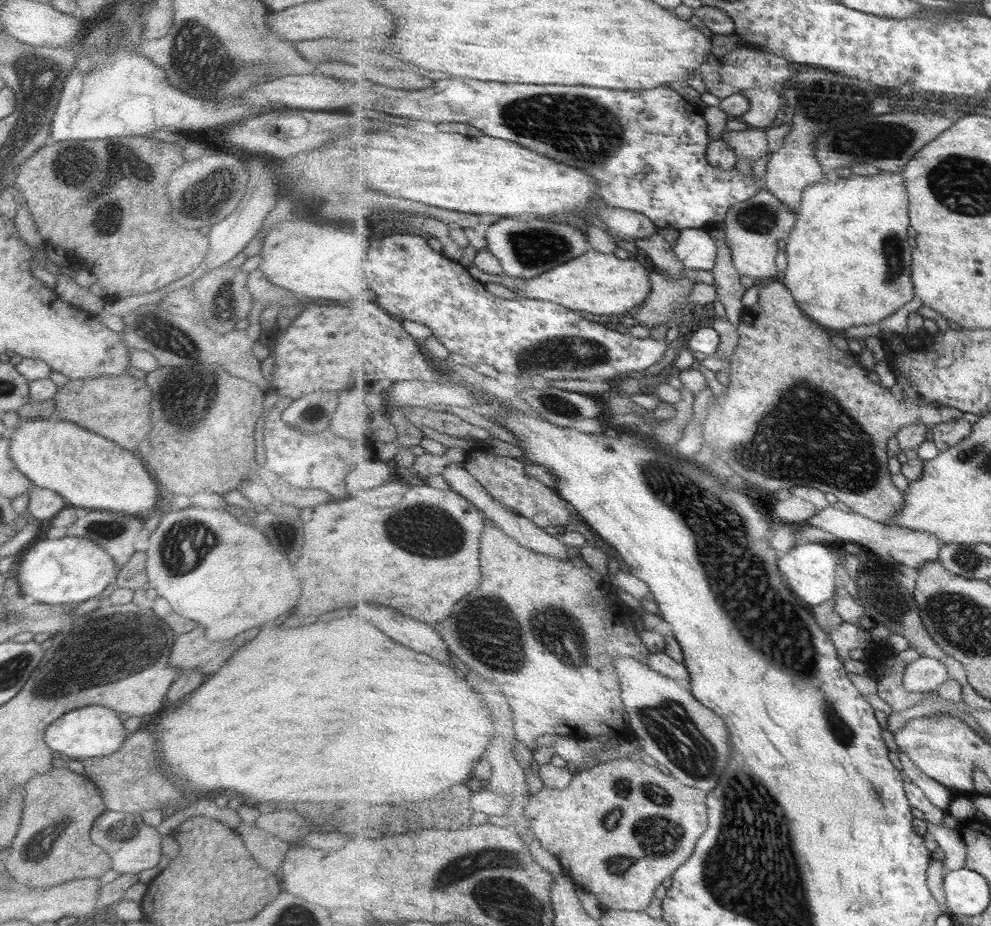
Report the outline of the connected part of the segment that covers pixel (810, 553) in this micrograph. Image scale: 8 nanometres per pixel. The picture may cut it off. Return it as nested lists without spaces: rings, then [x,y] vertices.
[[[803,543],[796,545],[789,553],[781,556],[779,566],[788,578],[791,589],[804,600],[808,607],[820,606],[835,596],[836,586],[840,585],[837,571],[838,558],[835,549],[825,543]]]

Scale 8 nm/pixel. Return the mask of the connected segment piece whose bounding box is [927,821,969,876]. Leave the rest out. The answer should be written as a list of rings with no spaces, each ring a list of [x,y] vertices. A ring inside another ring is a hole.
[[[927,821],[927,830],[934,836],[934,840],[943,849],[945,859],[943,860],[944,874],[950,871],[962,870],[968,866],[969,846],[957,828],[947,828]]]

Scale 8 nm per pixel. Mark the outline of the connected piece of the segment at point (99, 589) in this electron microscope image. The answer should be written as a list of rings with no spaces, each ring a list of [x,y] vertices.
[[[65,535],[58,539],[38,540],[19,556],[21,570],[17,579],[23,594],[46,604],[84,602],[110,588],[116,562],[108,552],[91,540]]]

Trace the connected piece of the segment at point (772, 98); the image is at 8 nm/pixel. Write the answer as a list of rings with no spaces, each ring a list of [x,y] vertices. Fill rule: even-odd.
[[[755,89],[743,93],[751,101],[749,111],[743,117],[756,129],[766,129],[772,126],[778,114],[782,114],[782,107],[786,104],[782,94],[776,90]]]

